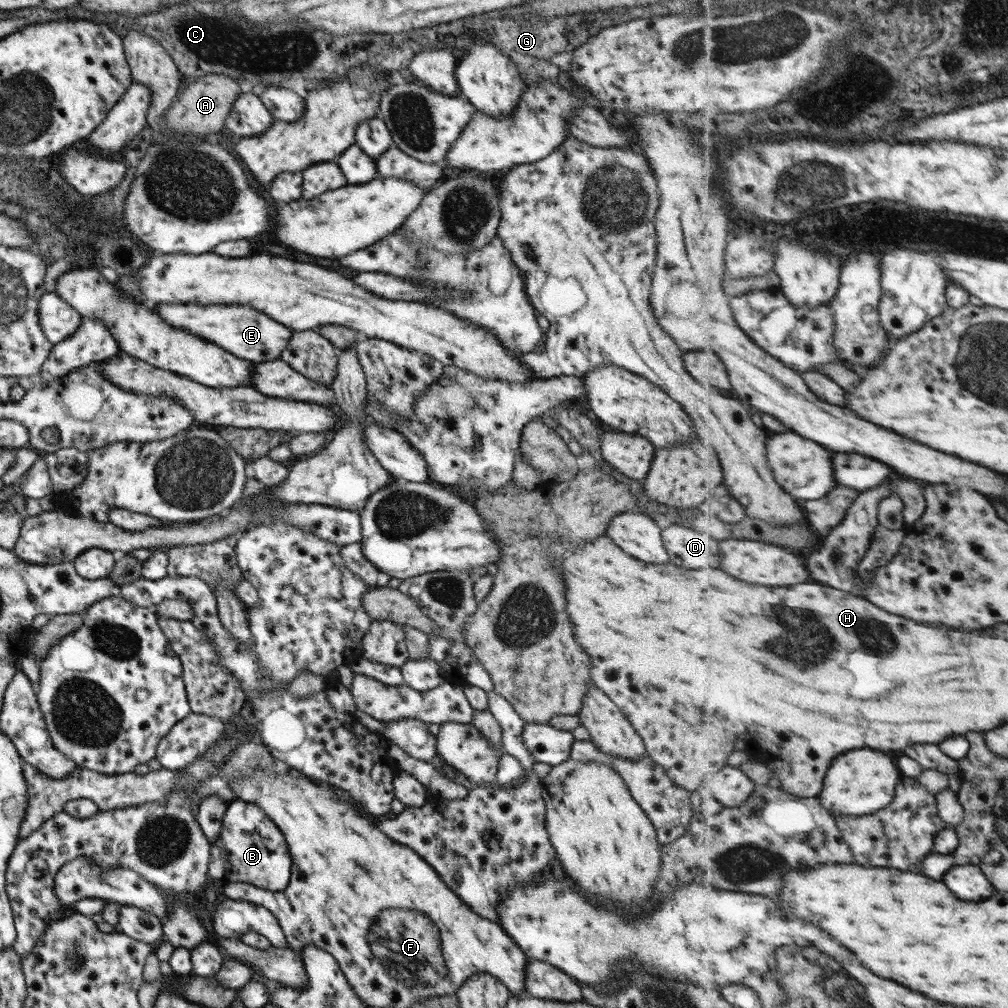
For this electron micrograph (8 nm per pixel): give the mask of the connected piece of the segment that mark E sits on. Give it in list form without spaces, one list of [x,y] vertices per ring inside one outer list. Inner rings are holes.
[[[143,301],[143,304],[156,310],[172,327],[189,331],[233,356],[252,363],[279,359],[280,352],[287,346],[292,335],[290,328],[245,305],[153,304],[151,301]]]

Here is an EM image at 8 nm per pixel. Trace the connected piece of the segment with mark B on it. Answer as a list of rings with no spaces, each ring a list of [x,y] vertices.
[[[239,799],[227,803],[218,835],[209,845],[206,874],[221,887],[239,882],[275,892],[289,882],[291,859],[282,832],[254,804]]]

